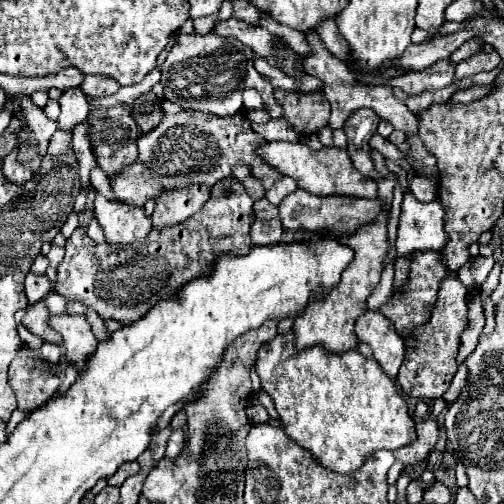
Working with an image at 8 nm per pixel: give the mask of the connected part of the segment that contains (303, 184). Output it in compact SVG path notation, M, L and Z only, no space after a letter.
M264 142L256 150L256 154L270 164L270 168L278 170L282 176L290 176L296 180L298 188L308 190L318 196L332 196L332 194L342 194L342 196L358 196L358 198L376 198L376 182L360 176L360 172L352 166L346 150L340 148L322 148L322 150L310 150L306 144L292 144L292 142Z

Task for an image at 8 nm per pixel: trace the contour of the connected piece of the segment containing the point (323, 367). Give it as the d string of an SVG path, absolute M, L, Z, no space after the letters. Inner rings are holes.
M290 330L260 346L256 372L262 380L262 390L270 394L280 414L284 432L304 450L312 452L314 460L332 472L354 474L376 450L398 450L416 440L414 420L408 416L408 406L396 384L384 374L374 358L364 358L358 350L330 354L322 344L296 350L294 332Z

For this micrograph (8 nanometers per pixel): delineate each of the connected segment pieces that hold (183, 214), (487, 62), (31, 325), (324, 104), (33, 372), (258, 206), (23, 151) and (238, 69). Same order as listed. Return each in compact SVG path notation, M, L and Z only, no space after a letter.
M192 184L184 190L168 190L156 200L156 210L152 214L154 228L166 228L184 222L188 216L194 216L210 196L210 188L202 184Z
M480 52L460 64L456 64L456 80L474 76L478 72L490 72L500 64L500 56L498 52Z
M40 300L38 304L34 304L34 306L30 306L30 308L26 310L26 314L24 314L24 318L22 318L22 324L24 324L30 332L42 336L46 342L62 344L60 334L58 334L58 332L52 332L52 328L48 328L48 316L50 316L50 312L48 312L44 300Z
M278 92L278 102L284 108L284 118L298 134L314 134L328 124L330 104L322 92Z
M16 358L10 364L8 376L18 398L18 408L24 412L40 408L60 386L60 380L32 358Z
M266 198L258 200L254 204L254 212L256 212L256 218L258 220L270 220L270 218L278 218L278 208L272 206Z
M16 96L16 98L12 98L12 112L14 112L14 116L20 116L20 120L24 120L24 128L22 128L22 132L18 136L16 148L2 160L2 170L4 170L4 176L10 182L24 184L38 172L40 162L44 158L44 152L48 148L48 142L50 142L52 134L56 132L56 124L46 118L44 110L40 106L36 106L30 96Z
M214 32L204 36L180 34L162 64L160 82L164 84L164 96L170 102L214 116L238 114L242 108L242 92L246 88L256 88L266 102L270 118L282 116L282 108L274 98L274 88L254 70L254 52L236 38L222 38Z

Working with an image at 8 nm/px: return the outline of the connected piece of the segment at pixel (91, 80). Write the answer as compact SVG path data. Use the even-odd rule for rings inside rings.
M96 74L96 76L84 76L80 88L88 98L100 98L100 96L110 96L110 94L118 92L120 86L116 80Z

